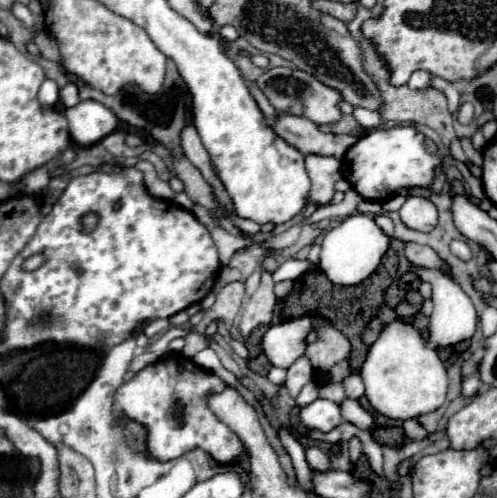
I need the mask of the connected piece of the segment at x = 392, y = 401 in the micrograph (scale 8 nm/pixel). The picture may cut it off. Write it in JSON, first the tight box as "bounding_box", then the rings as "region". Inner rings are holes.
{"bounding_box":[359,321,447,419],"region":[[[391,321],[369,347],[359,371],[371,407],[391,419],[415,419],[445,403],[447,371],[435,349],[427,347],[421,331],[409,321]]]}

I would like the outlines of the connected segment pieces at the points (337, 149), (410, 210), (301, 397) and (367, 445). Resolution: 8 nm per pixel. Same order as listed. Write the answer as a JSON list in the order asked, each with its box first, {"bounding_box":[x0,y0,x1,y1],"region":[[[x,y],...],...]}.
[{"bounding_box":[273,113,359,159],"region":[[[277,113],[273,131],[303,155],[313,153],[313,155],[329,155],[335,159],[343,159],[347,149],[355,145],[359,139],[359,135],[323,133],[307,117],[297,117],[291,113]]]},{"bounding_box":[399,197,437,233],"region":[[[407,197],[399,209],[399,217],[403,225],[421,233],[429,233],[437,225],[437,209],[429,199],[423,197]]]},{"bounding_box":[296,381,319,407],"region":[[[310,381],[300,391],[296,398],[296,405],[304,407],[319,397],[319,387]]]},{"bounding_box":[357,427,384,476],"region":[[[358,427],[357,437],[362,443],[363,454],[367,457],[372,470],[374,470],[377,475],[384,476],[382,446],[373,440],[370,433]]]}]

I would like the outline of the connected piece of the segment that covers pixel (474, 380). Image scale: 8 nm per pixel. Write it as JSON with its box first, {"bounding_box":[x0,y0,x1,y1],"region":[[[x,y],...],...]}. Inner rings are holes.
{"bounding_box":[461,375,481,397],"region":[[[471,375],[463,387],[461,387],[461,397],[473,397],[481,387],[481,381],[479,381],[479,375]]]}

